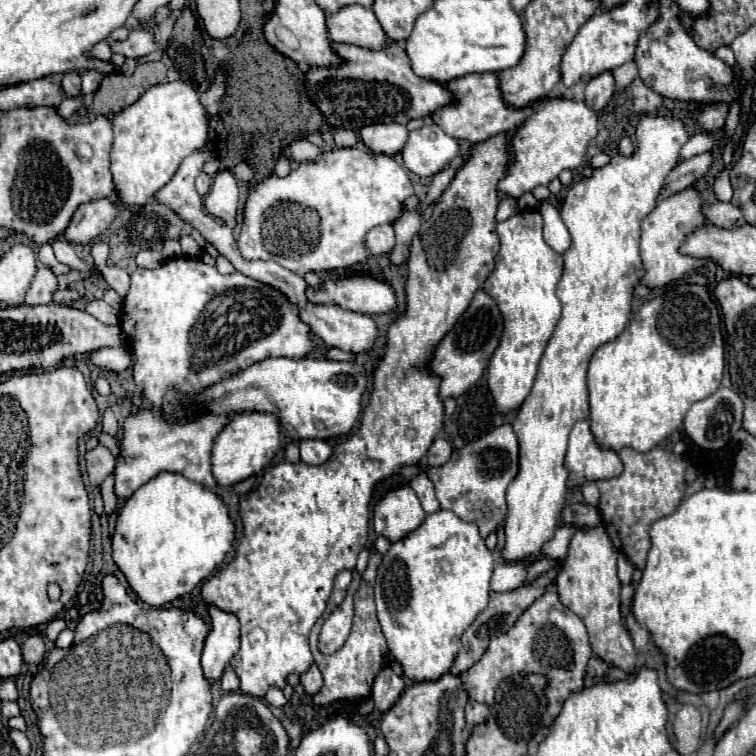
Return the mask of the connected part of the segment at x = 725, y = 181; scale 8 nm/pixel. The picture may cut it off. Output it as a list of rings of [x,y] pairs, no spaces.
[[[729,167],[724,169],[717,176],[713,191],[716,199],[722,202],[730,202],[733,197],[733,189],[729,179]]]

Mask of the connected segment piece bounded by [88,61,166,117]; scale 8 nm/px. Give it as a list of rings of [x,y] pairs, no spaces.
[[[150,61],[150,63],[138,63],[136,71],[132,75],[122,73],[110,73],[100,83],[100,99],[106,99],[102,103],[108,105],[96,105],[96,93],[92,103],[88,105],[88,115],[116,115],[122,109],[136,103],[146,89],[152,85],[166,81],[166,67],[162,61]]]

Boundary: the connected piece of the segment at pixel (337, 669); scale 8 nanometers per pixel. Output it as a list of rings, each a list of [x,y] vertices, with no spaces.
[[[370,555],[370,561],[372,561],[372,565],[362,573],[362,587],[354,595],[354,621],[352,621],[352,631],[350,631],[346,643],[332,655],[322,655],[320,649],[318,649],[320,627],[328,619],[332,609],[338,605],[338,601],[342,603],[342,599],[344,599],[344,595],[348,591],[348,585],[352,581],[352,573],[350,571],[340,571],[338,573],[336,583],[334,583],[334,591],[332,591],[332,597],[330,597],[330,603],[328,603],[328,609],[324,611],[324,615],[312,627],[310,649],[312,649],[316,665],[320,667],[322,675],[324,675],[324,687],[320,689],[318,695],[314,695],[314,705],[330,705],[330,703],[338,703],[338,701],[354,703],[354,701],[366,699],[370,695],[374,677],[378,675],[378,671],[386,663],[384,657],[388,653],[388,647],[386,647],[386,639],[384,639],[384,635],[380,631],[380,625],[378,625],[378,619],[376,619],[376,605],[374,605],[374,593],[372,593],[372,585],[374,585],[374,579],[376,579],[376,567],[380,563],[380,557],[378,555]]]

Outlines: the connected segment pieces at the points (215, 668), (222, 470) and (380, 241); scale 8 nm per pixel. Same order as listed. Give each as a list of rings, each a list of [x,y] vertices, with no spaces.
[[[210,607],[212,631],[206,637],[206,645],[202,651],[202,671],[208,683],[220,681],[226,671],[232,655],[236,655],[240,647],[240,623],[232,613],[226,613],[218,607]]]
[[[250,411],[242,415],[232,415],[224,431],[216,437],[216,443],[212,449],[212,473],[216,481],[220,485],[234,485],[266,469],[282,447],[280,431],[282,431],[280,419],[274,413]]]
[[[380,225],[368,231],[364,247],[368,247],[368,253],[378,255],[378,253],[388,253],[394,247],[394,229],[392,225]]]

